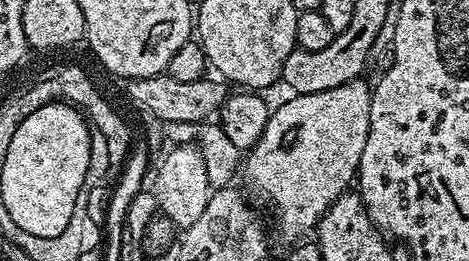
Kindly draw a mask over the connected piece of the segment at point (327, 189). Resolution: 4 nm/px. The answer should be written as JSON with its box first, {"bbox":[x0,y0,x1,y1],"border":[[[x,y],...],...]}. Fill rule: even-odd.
{"bbox":[243,78,371,236],"border":[[[358,78],[343,86],[323,90],[315,94],[297,94],[286,104],[281,104],[269,113],[269,121],[254,148],[248,149],[243,160],[243,174],[249,184],[261,196],[273,203],[277,224],[289,236],[314,229],[322,213],[330,205],[350,191],[363,158],[363,146],[367,146],[369,115],[371,114],[371,88]]]}

